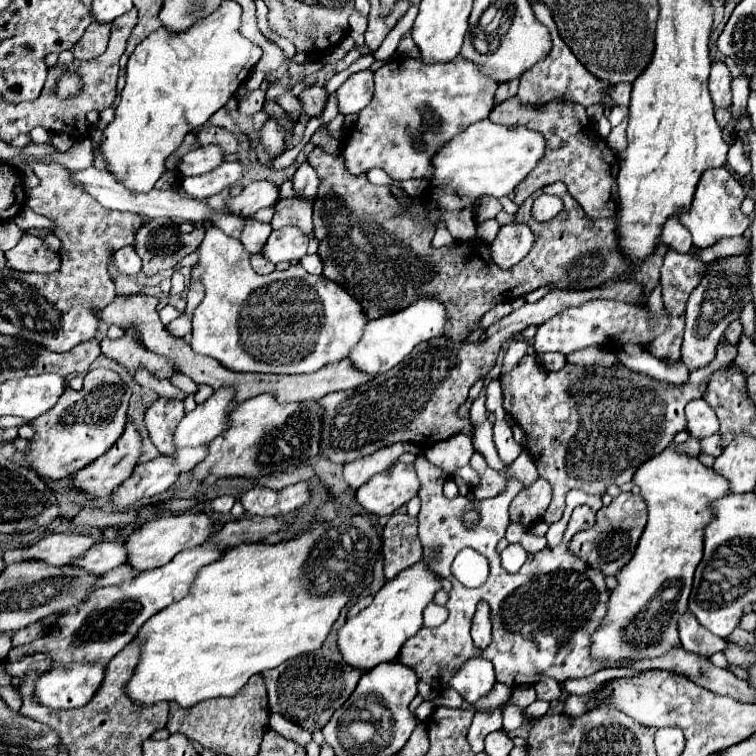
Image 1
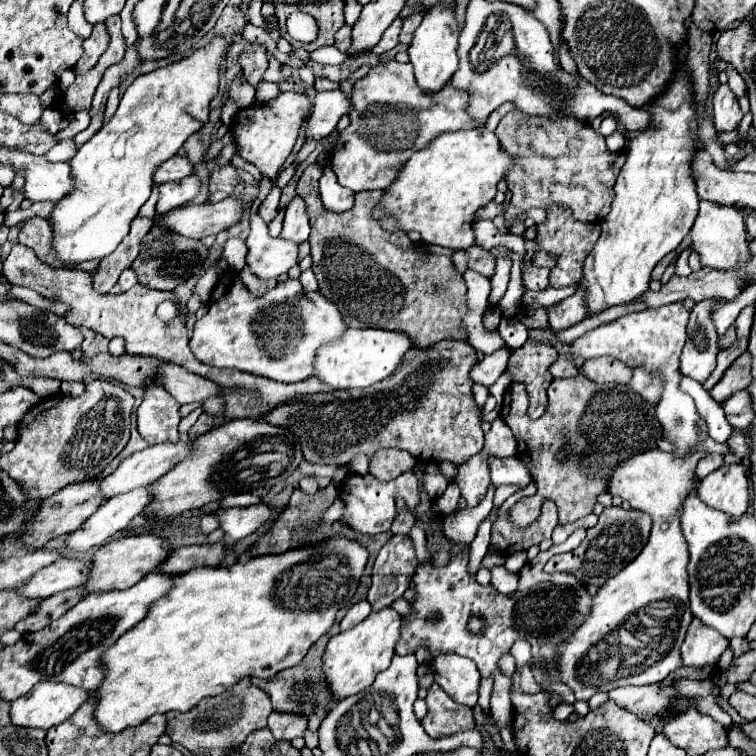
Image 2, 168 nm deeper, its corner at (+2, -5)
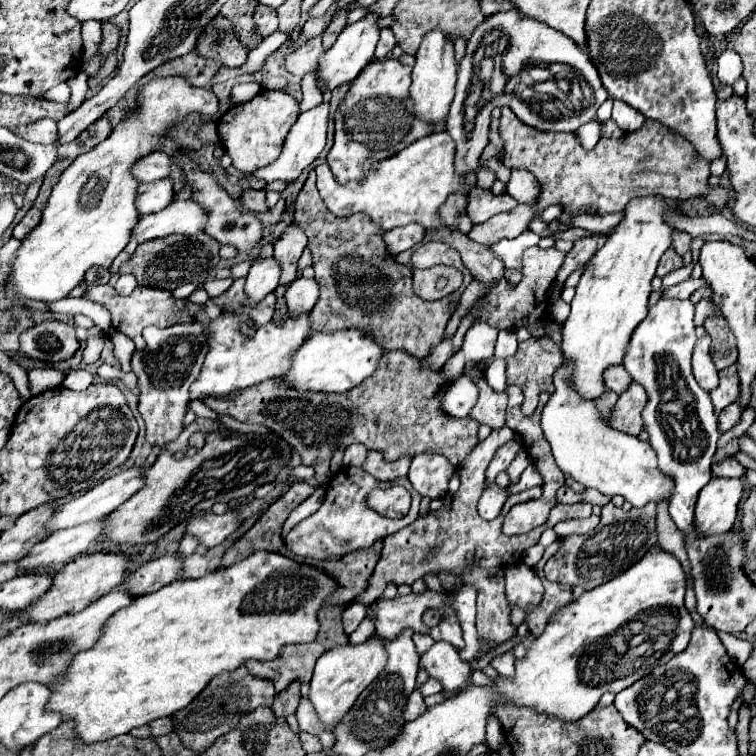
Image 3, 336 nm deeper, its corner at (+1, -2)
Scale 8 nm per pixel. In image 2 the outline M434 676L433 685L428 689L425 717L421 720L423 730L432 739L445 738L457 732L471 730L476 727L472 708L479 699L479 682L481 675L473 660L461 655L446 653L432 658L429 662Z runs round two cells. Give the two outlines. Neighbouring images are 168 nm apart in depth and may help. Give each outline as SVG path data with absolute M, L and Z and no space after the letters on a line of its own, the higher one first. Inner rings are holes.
M446 653L432 658L429 664L434 682L442 687L453 701L467 707L478 706L479 682L482 678L473 660Z
M433 682L426 697L428 711L420 723L432 739L445 738L476 727L472 708L453 701L437 683Z

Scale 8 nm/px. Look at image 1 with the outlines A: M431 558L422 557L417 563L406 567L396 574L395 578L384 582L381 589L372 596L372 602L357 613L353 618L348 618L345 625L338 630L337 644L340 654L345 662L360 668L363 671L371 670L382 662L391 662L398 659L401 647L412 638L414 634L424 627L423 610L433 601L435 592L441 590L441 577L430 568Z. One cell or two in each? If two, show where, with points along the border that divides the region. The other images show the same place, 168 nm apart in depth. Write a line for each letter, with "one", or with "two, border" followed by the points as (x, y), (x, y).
A: one

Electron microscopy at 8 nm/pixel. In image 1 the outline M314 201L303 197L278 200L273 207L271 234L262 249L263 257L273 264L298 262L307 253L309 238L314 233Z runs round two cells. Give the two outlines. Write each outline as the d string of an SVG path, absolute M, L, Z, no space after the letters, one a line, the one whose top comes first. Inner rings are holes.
M292 197L287 200L278 200L273 207L273 218L270 226L272 230L280 229L283 226L297 226L307 235L313 235L314 224L312 213L314 201L303 197Z
M283 226L272 230L265 247L262 249L263 257L273 264L278 262L298 262L307 253L310 235L305 234L297 226Z

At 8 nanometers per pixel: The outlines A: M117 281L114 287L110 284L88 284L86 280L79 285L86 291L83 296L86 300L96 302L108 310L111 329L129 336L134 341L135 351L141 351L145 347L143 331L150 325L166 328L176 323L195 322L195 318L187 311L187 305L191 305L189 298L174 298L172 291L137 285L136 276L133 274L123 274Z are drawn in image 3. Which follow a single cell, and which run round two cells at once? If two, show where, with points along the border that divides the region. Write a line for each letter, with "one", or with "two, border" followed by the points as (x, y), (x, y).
A: two, border (113, 287), (121, 295), (127, 295), (137, 287)

